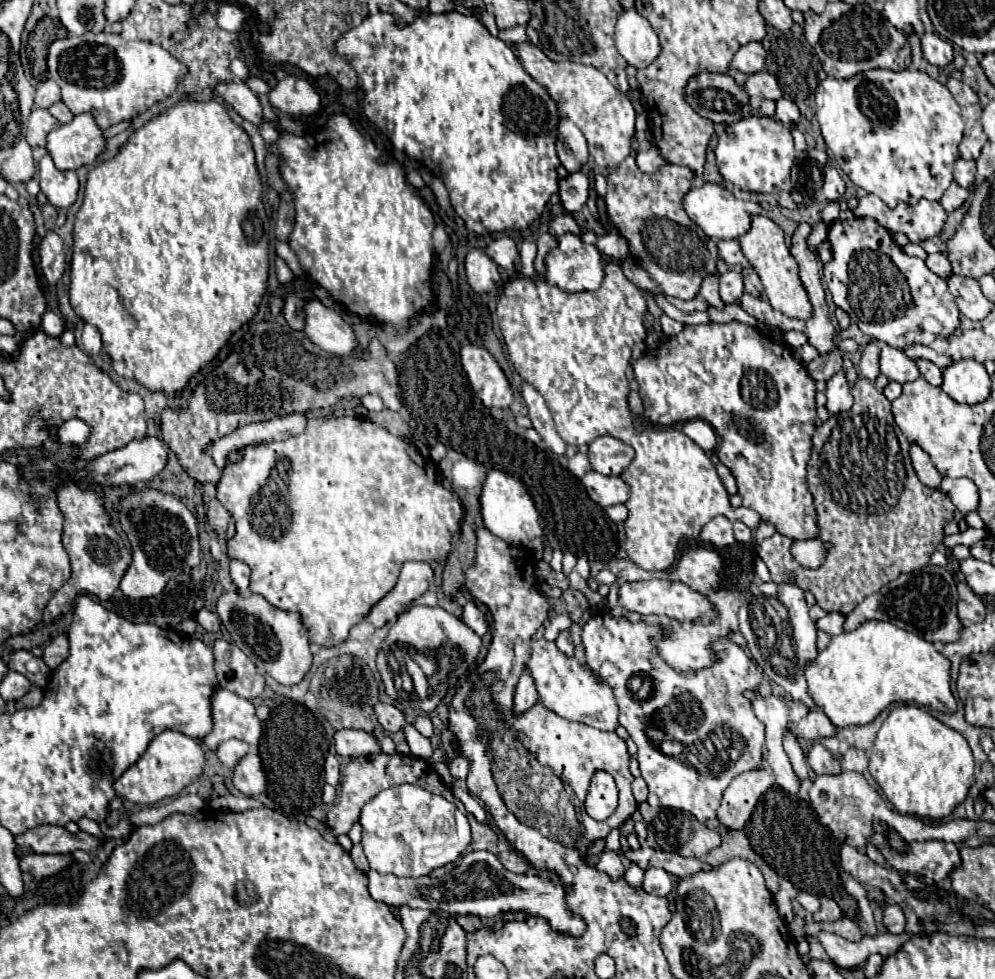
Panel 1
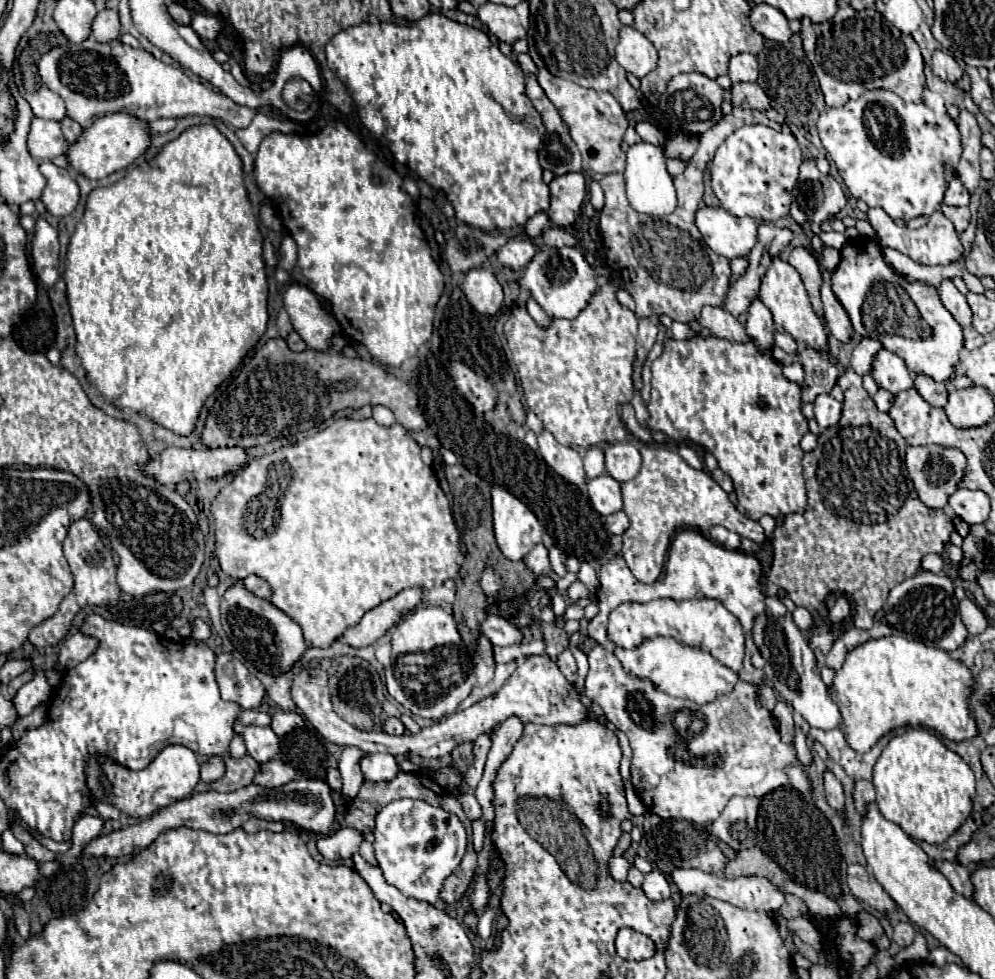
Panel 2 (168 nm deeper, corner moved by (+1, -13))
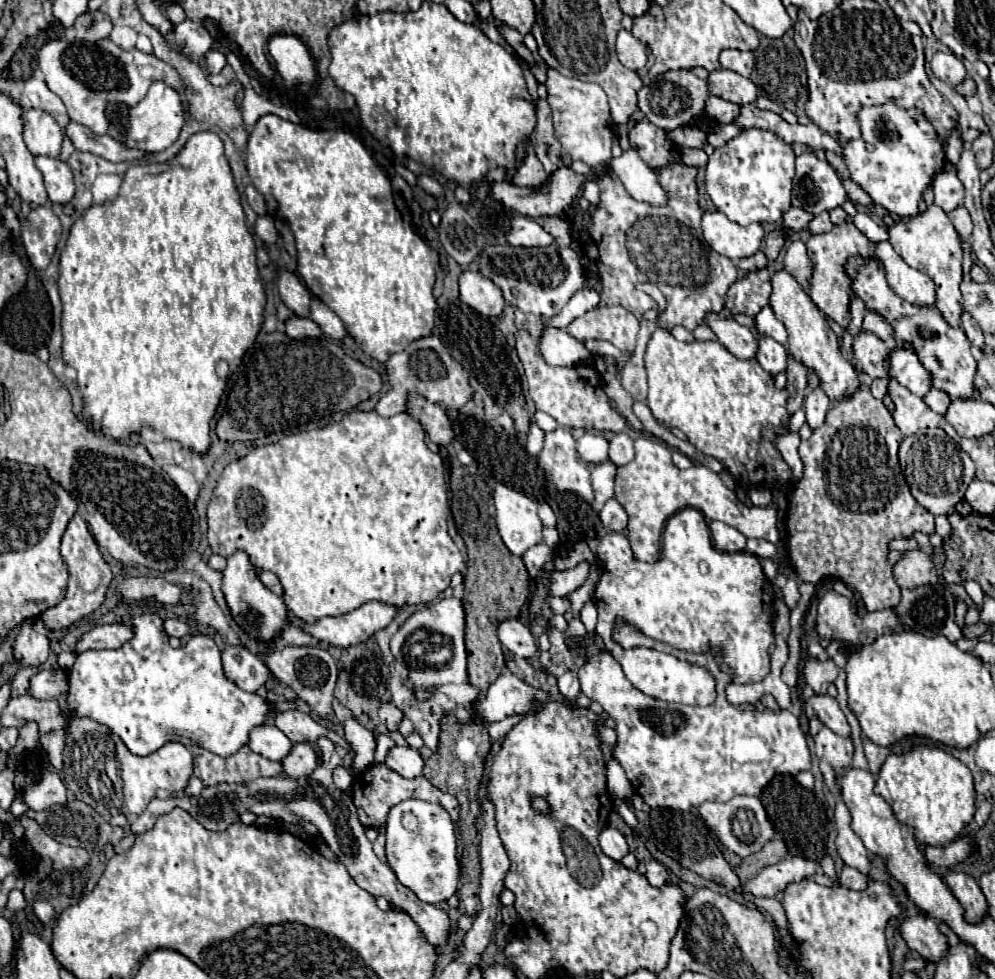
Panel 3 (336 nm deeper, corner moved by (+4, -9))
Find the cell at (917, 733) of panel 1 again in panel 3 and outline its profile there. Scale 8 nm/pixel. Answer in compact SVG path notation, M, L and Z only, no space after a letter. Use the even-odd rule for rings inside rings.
M917 744L901 754L889 754L877 774L875 794L885 798L897 820L915 830L915 840L919 844L949 844L973 820L975 814L971 770L939 746Z

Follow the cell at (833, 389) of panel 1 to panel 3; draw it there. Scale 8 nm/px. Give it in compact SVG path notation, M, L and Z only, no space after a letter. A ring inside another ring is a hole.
M815 388L813 392L807 394L803 408L805 408L805 414L807 414L807 424L813 430L823 424L829 406L831 406L831 400L829 400L829 396L821 388Z

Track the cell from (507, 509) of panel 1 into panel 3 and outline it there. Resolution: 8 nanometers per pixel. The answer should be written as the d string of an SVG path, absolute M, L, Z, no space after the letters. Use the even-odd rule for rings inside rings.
M497 484L495 498L495 522L497 530L511 554L521 556L527 548L541 542L541 520L537 516L537 504L525 494Z

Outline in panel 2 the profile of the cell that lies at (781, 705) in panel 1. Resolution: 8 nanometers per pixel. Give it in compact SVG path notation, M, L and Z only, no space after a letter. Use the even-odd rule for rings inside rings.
M796 766L788 768L788 776L790 776L790 784L792 784L798 792L808 792L808 790L810 790L810 780L808 780L808 776L804 774L802 768L796 768Z

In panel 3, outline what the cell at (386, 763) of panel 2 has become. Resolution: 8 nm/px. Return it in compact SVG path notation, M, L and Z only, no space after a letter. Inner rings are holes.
M395 746L389 750L387 758L385 758L385 766L397 774L401 774L403 778L417 778L421 776L423 770L423 758L417 750L409 748L409 746Z

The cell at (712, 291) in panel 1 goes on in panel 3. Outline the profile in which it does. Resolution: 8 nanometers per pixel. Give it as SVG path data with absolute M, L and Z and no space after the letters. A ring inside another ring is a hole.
M715 312L705 316L705 324L717 334L717 340L729 352L743 360L755 358L755 336L749 328L737 324L733 318L721 318Z

